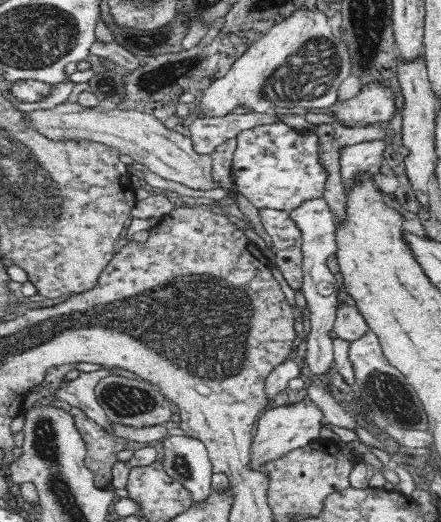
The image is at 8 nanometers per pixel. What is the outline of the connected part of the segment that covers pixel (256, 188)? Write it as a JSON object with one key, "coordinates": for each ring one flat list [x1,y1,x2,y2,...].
{"coordinates":[[280,121,248,129,238,135,232,176,236,189,258,210,282,211,288,214,307,201,325,197,330,170,322,162,320,127,292,128]]}

